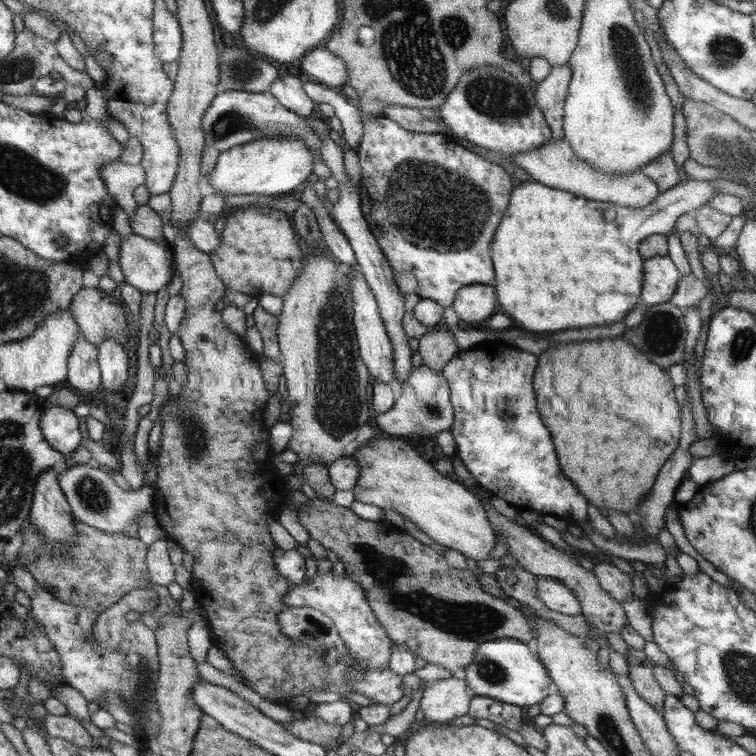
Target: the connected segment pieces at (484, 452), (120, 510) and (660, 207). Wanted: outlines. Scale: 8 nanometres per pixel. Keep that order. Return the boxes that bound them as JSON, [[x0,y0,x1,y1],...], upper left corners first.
[[441,342,588,526],[59,464,158,534],[492,179,716,334]]

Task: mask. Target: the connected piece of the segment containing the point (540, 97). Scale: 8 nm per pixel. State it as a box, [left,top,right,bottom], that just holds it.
[536,64,572,138]

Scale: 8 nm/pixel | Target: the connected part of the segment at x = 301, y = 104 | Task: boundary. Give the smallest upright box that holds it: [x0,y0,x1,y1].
[269,76,318,117]

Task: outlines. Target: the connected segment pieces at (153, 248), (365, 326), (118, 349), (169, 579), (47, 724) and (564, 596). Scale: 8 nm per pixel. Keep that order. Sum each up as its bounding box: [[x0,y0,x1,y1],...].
[[118,233,174,294],[347,265,396,384],[98,339,130,391],[147,537,176,587],[44,713,100,746],[536,577,581,616]]

